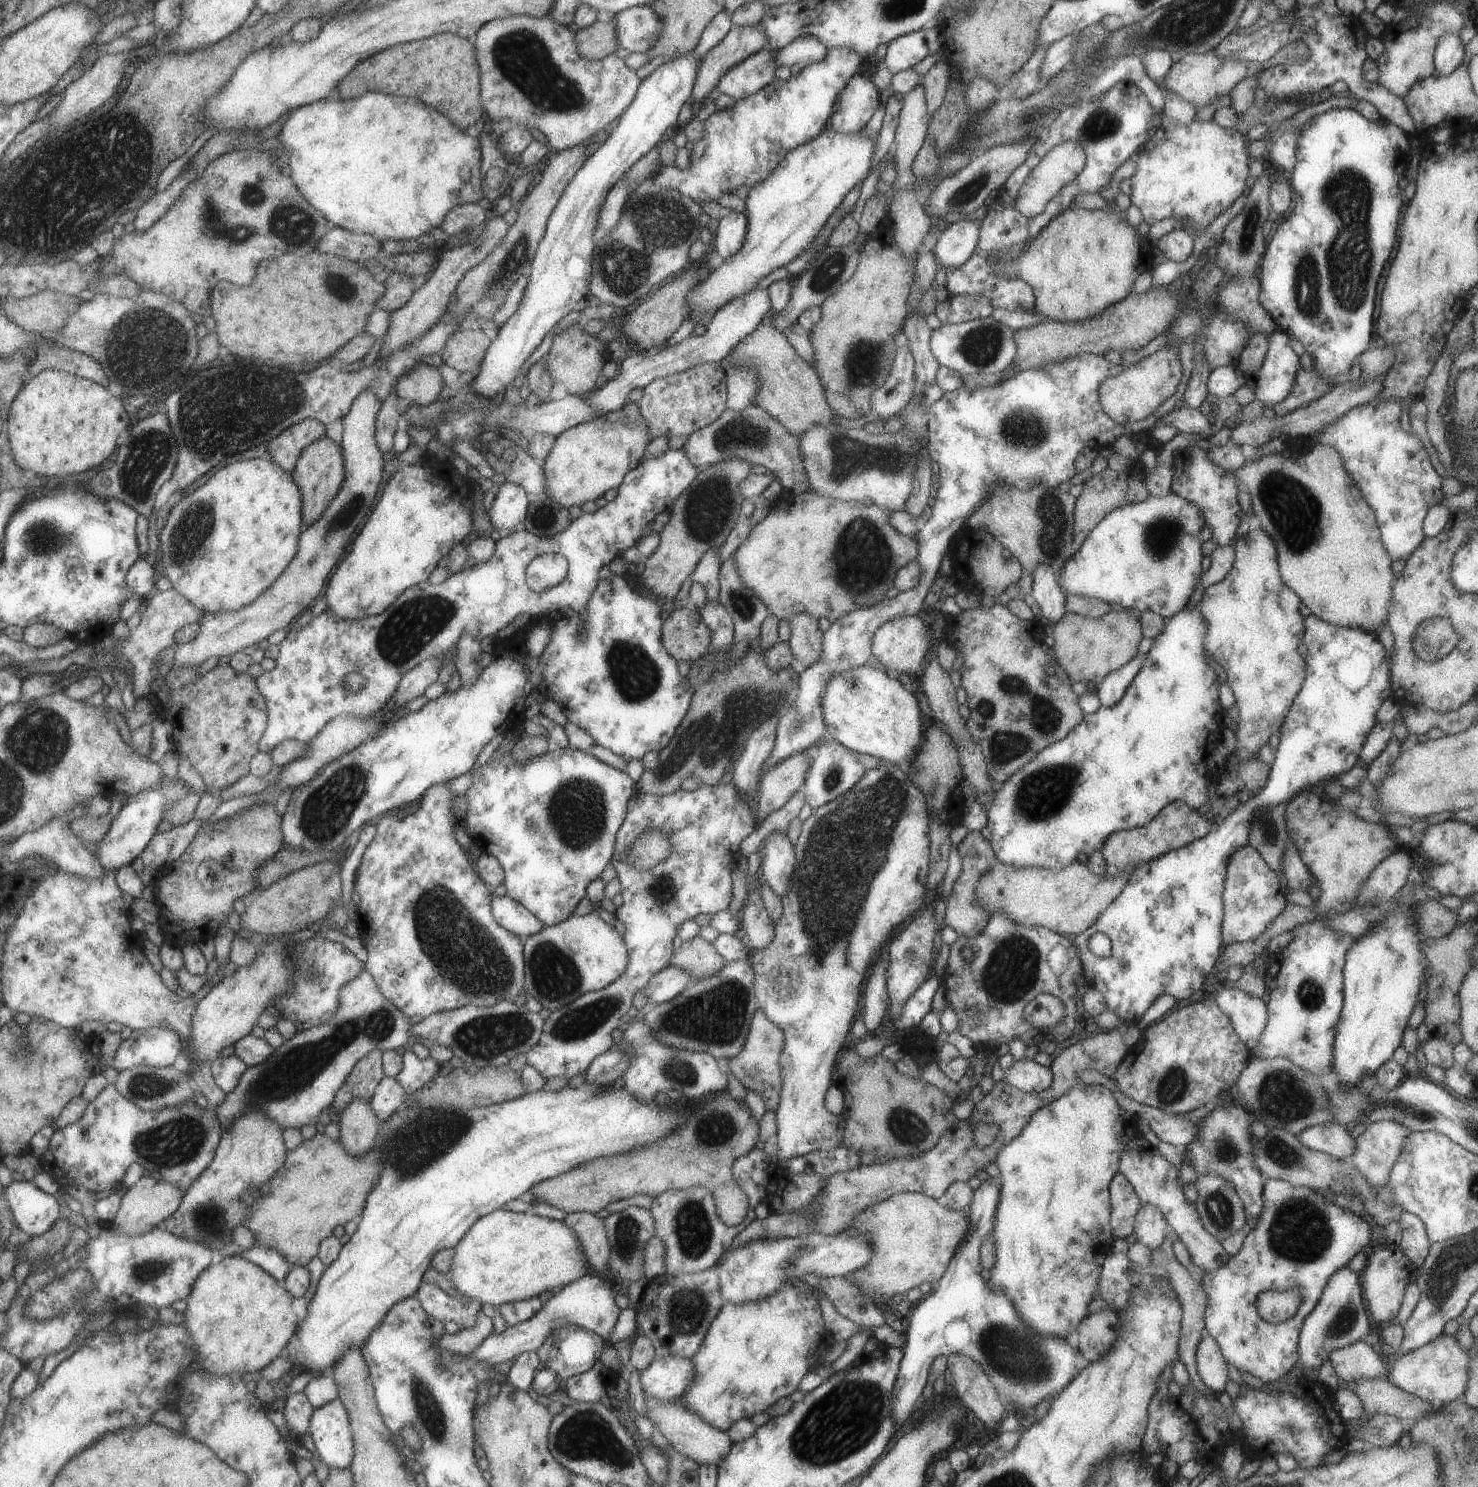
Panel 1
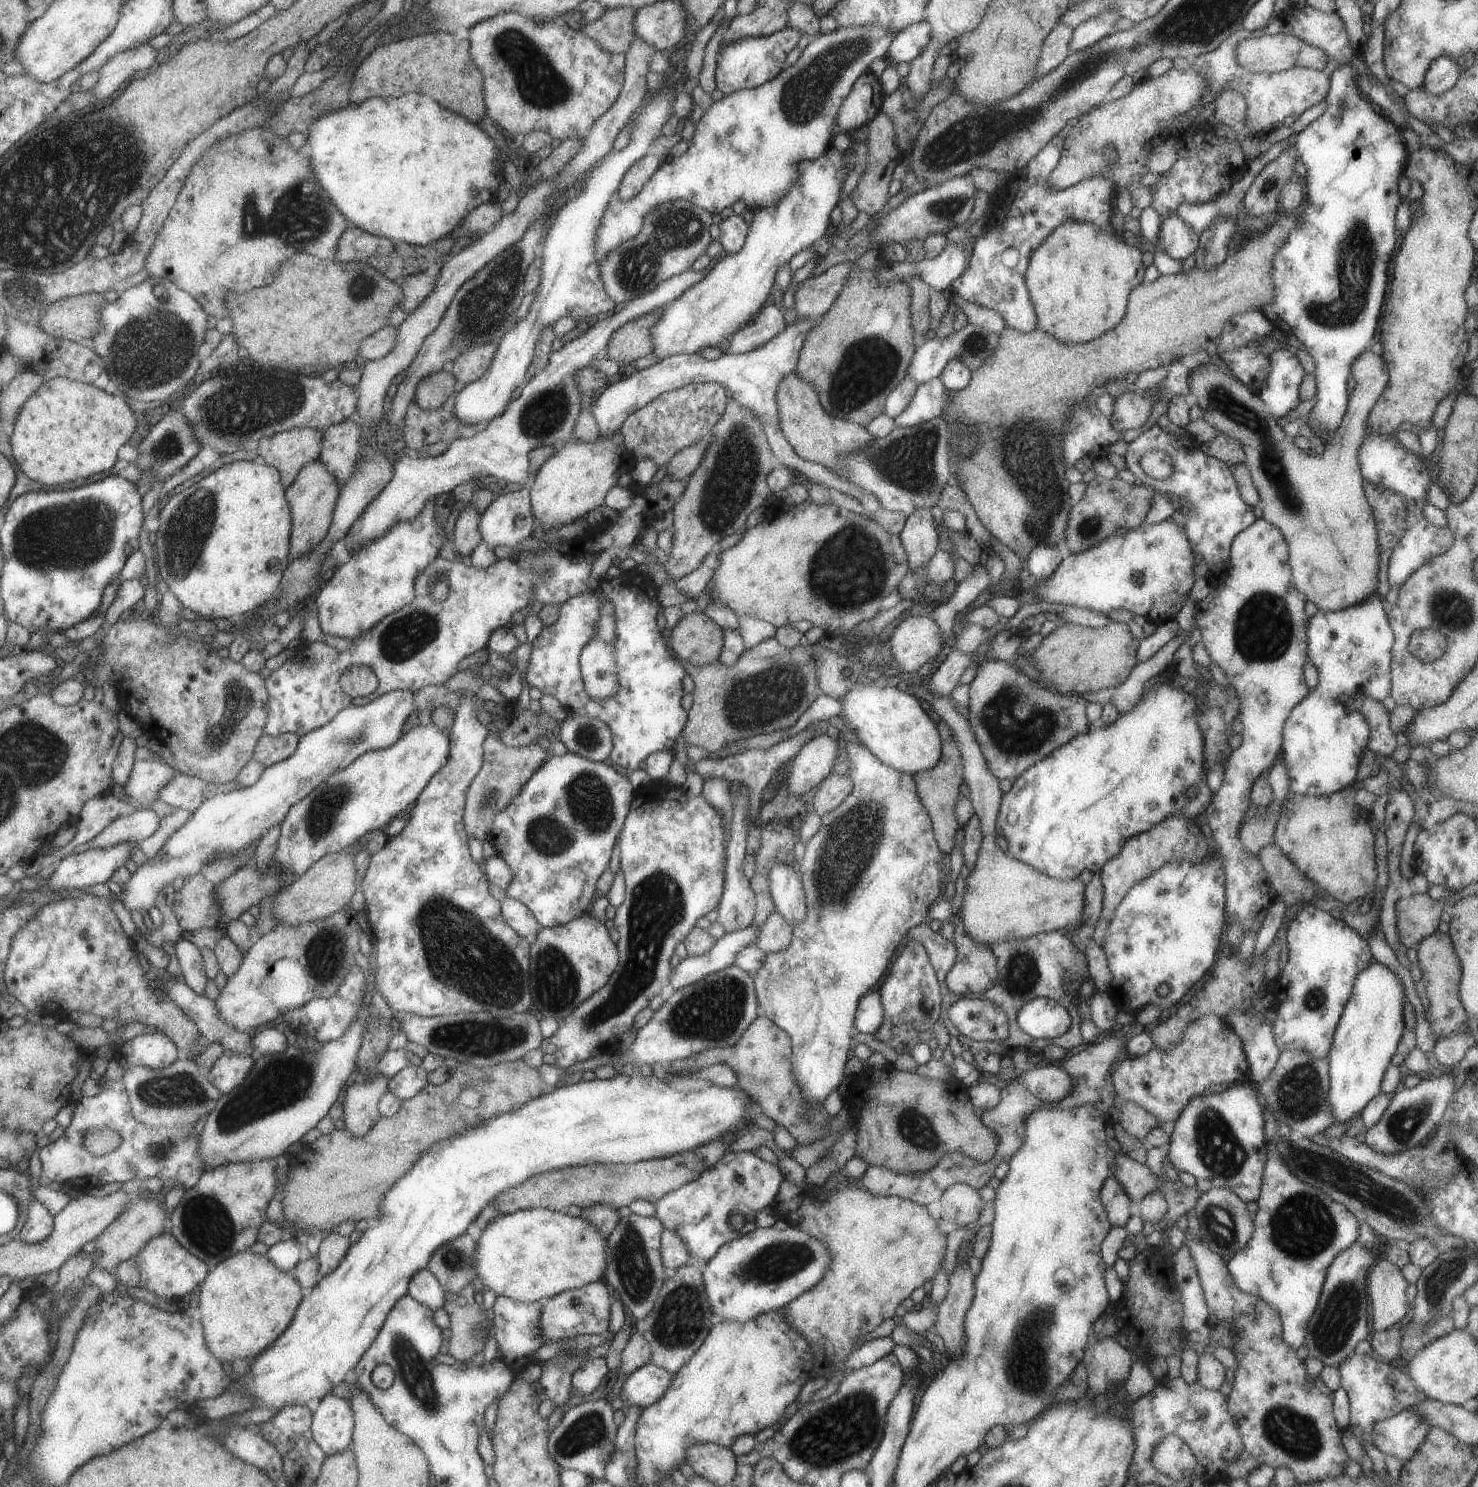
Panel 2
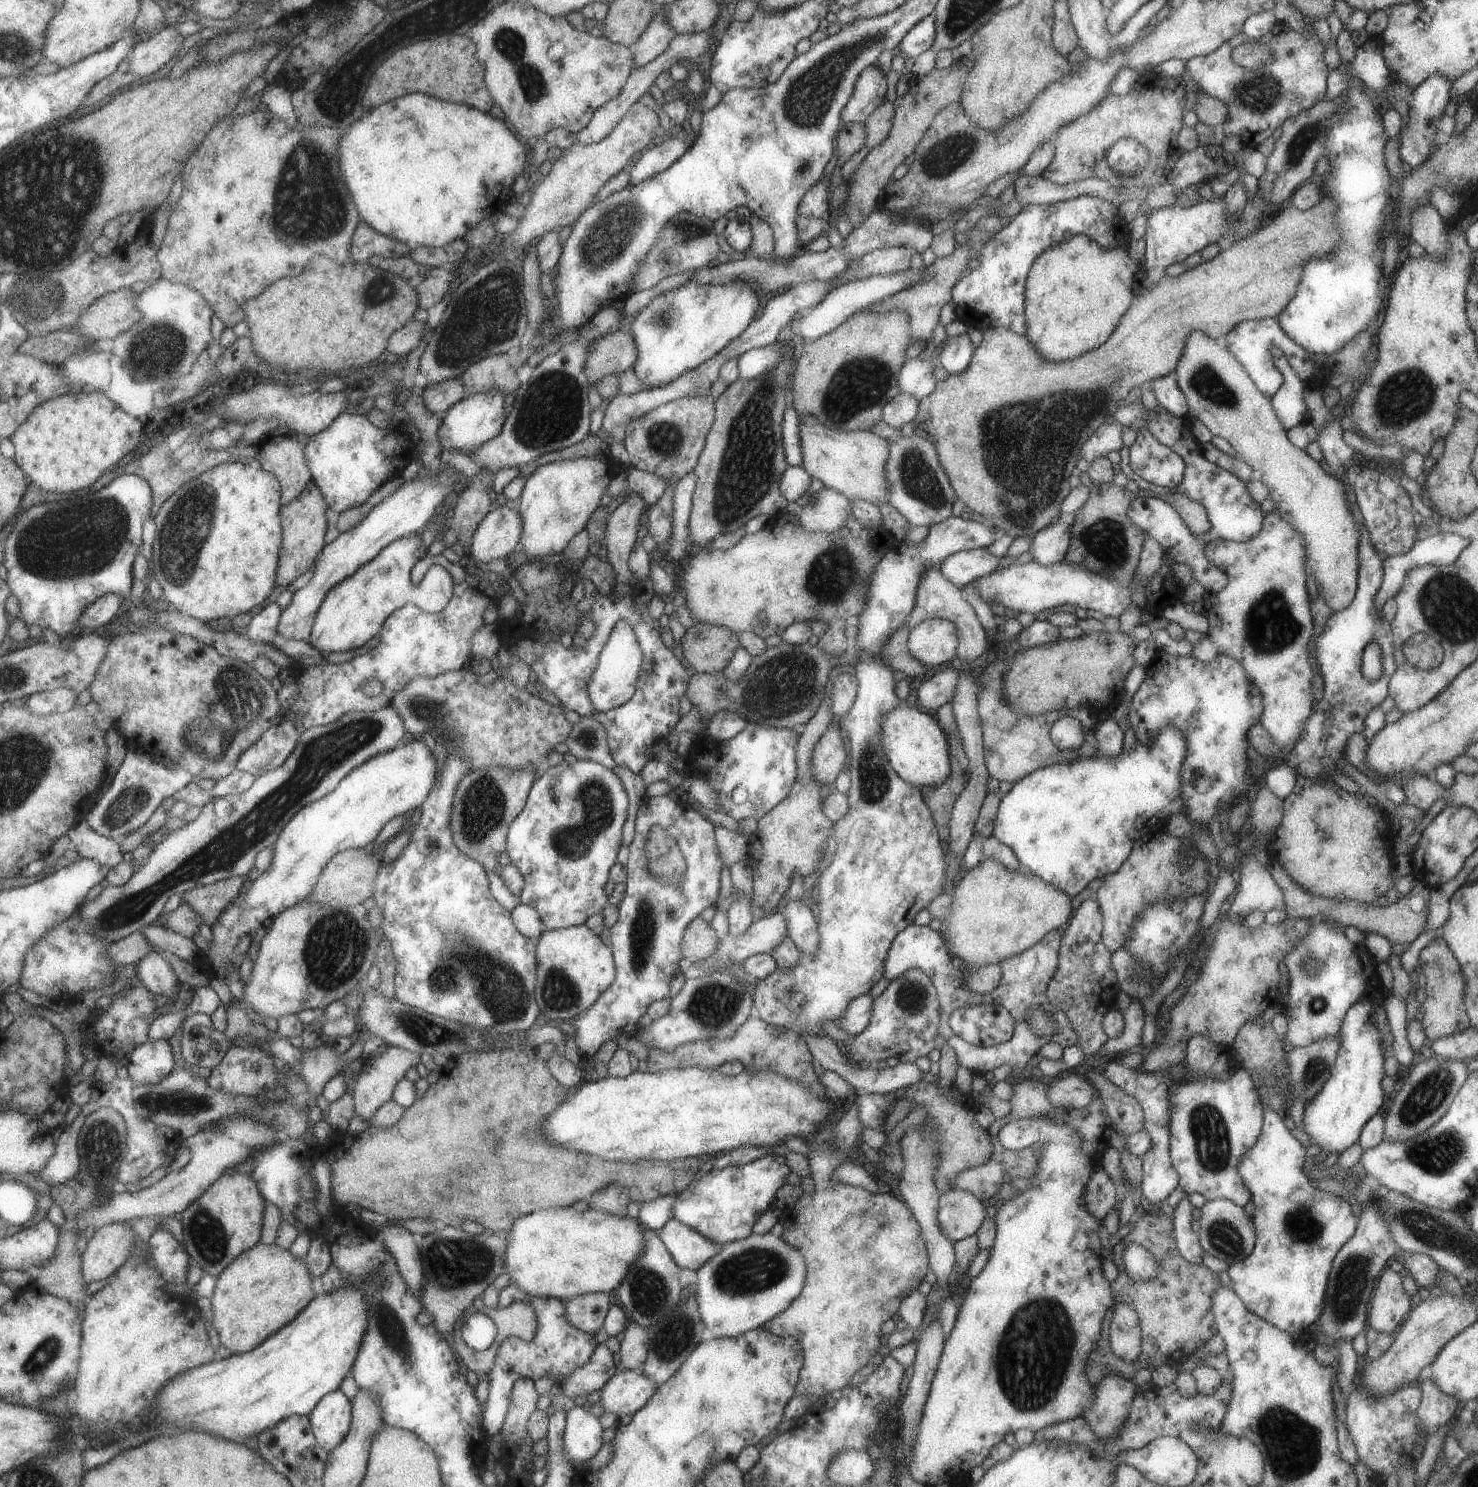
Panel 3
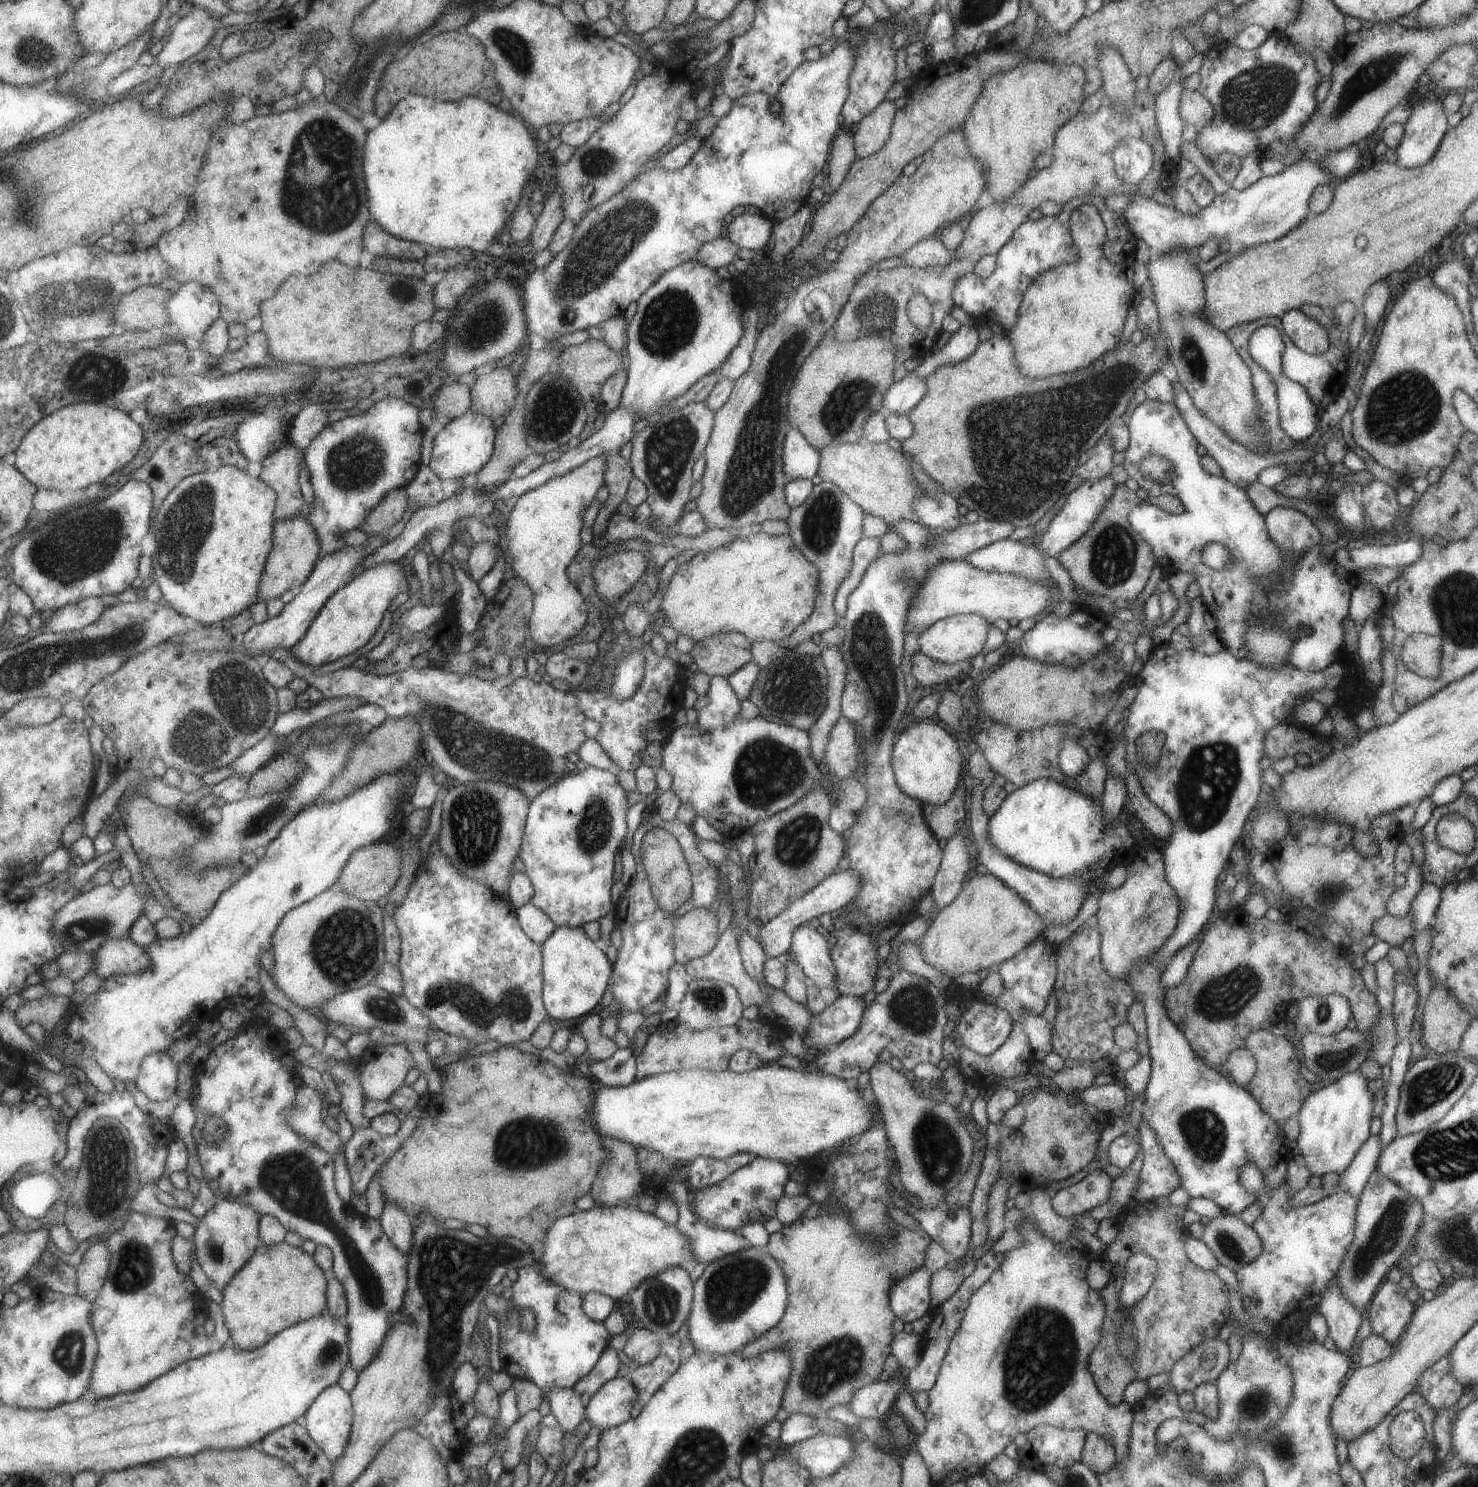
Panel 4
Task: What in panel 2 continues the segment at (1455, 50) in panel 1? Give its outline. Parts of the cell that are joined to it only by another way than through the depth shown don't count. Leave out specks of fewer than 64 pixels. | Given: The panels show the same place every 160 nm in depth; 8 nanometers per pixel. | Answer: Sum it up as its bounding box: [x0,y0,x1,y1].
[1422,56,1460,96]

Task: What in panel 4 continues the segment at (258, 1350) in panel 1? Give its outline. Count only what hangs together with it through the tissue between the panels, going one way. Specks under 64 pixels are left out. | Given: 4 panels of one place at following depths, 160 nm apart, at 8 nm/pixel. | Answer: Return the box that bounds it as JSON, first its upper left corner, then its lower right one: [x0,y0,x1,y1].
[220,1242,326,1351]

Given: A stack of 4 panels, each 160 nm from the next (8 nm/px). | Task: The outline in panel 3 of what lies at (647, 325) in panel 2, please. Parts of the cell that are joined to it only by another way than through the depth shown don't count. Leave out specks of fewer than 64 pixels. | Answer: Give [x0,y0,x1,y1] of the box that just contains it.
[583,328,636,384]

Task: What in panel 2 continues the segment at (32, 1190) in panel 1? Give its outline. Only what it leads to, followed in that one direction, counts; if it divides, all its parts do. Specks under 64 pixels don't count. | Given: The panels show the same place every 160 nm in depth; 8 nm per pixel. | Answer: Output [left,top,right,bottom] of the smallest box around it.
[19,1198,57,1243]

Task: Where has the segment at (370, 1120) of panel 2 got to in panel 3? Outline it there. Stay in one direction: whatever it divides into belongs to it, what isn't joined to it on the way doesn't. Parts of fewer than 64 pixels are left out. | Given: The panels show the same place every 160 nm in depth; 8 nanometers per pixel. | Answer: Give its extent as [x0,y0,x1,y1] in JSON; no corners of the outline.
[352,1045,418,1122]

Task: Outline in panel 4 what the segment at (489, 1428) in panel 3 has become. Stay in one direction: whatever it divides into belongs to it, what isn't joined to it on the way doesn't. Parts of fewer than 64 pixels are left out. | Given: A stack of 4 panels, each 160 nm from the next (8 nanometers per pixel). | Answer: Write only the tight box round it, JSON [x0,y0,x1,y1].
[498,1265,609,1392]

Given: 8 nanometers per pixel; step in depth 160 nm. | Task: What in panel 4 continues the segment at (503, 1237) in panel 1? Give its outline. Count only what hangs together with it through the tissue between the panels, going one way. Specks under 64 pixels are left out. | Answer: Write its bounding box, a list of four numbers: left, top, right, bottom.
[535,1204,695,1300]

